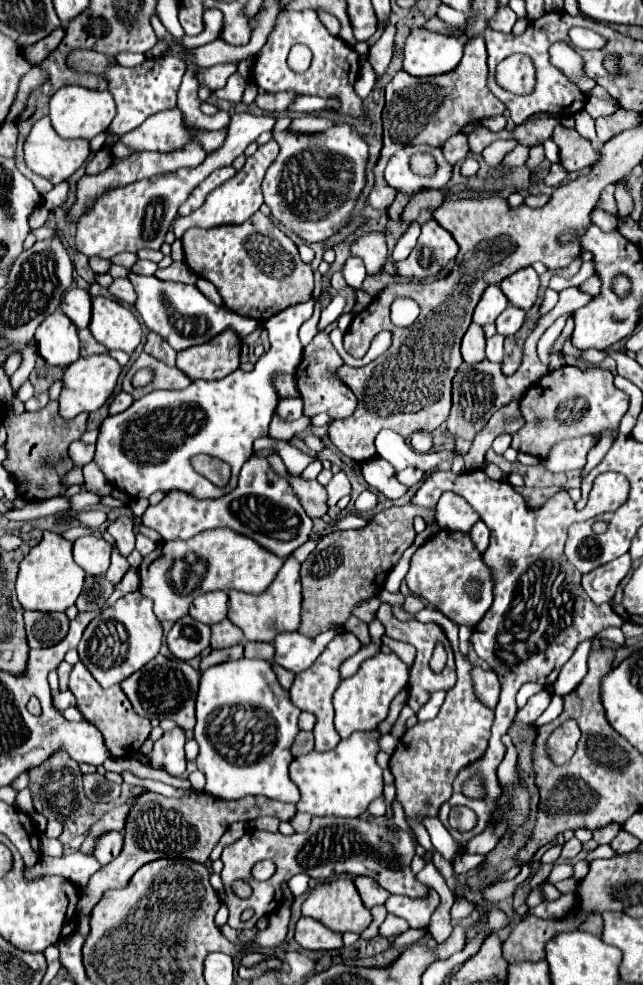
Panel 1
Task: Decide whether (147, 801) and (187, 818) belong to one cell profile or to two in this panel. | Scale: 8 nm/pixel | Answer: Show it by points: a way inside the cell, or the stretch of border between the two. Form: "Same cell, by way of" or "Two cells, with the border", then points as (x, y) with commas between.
Same cell, by way of (174, 803)

